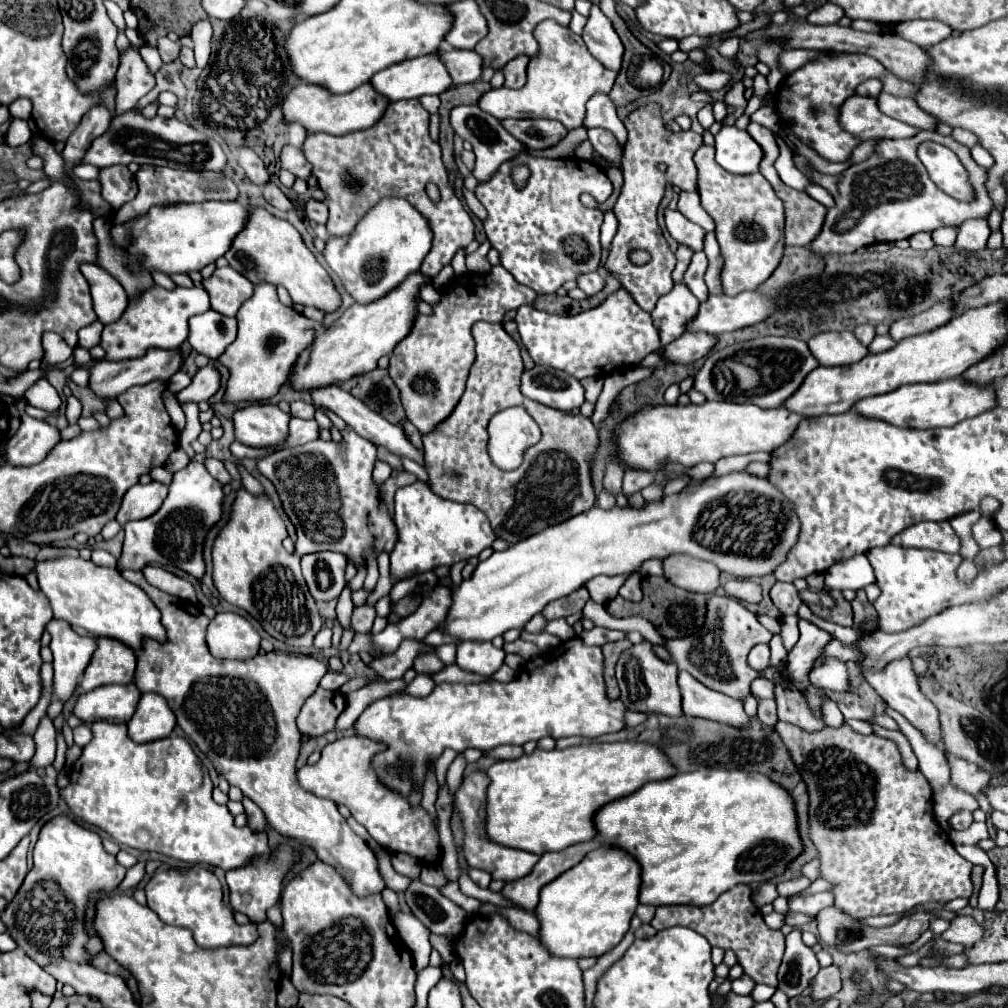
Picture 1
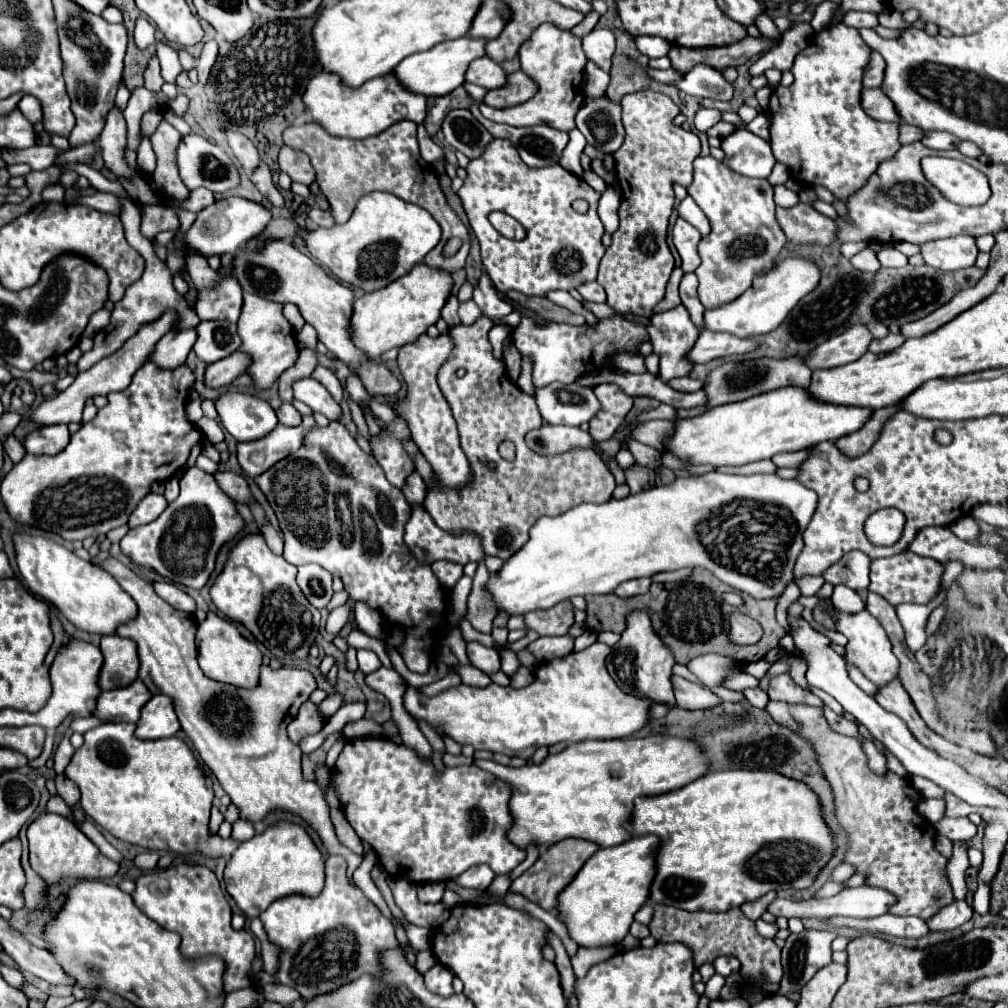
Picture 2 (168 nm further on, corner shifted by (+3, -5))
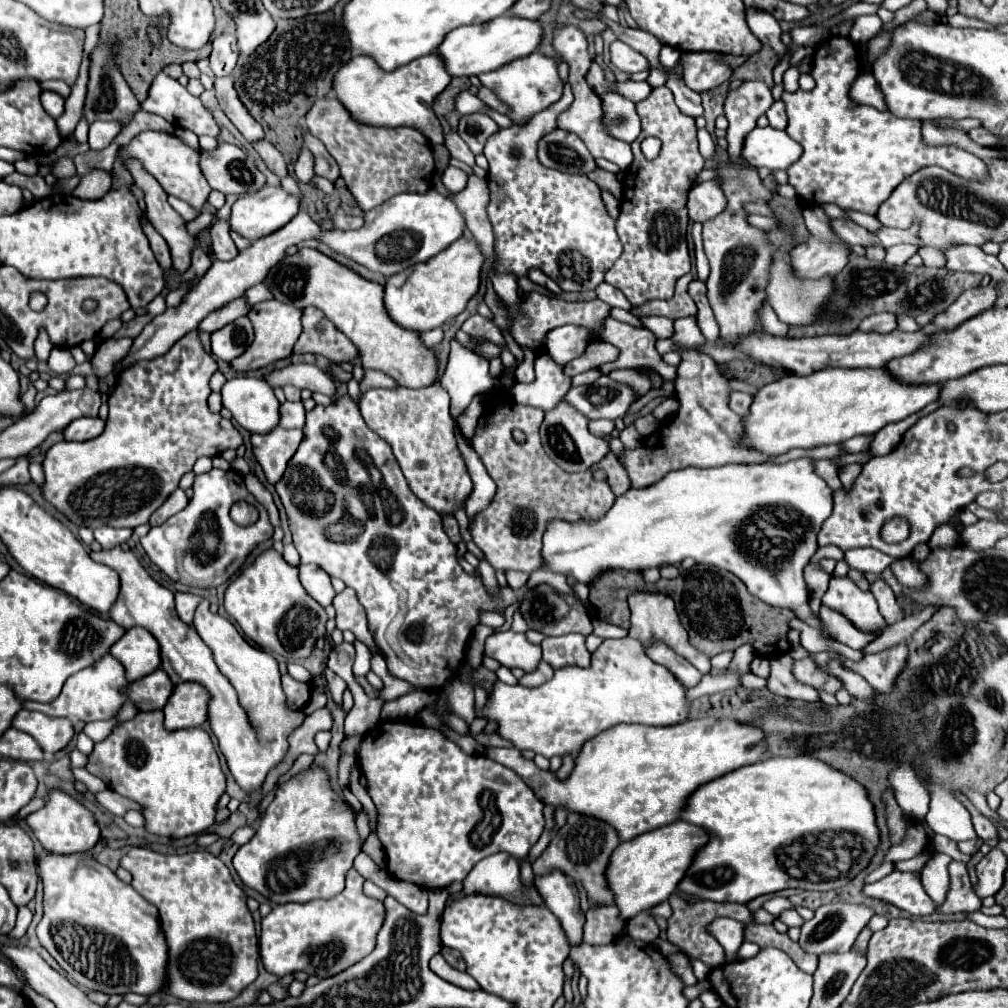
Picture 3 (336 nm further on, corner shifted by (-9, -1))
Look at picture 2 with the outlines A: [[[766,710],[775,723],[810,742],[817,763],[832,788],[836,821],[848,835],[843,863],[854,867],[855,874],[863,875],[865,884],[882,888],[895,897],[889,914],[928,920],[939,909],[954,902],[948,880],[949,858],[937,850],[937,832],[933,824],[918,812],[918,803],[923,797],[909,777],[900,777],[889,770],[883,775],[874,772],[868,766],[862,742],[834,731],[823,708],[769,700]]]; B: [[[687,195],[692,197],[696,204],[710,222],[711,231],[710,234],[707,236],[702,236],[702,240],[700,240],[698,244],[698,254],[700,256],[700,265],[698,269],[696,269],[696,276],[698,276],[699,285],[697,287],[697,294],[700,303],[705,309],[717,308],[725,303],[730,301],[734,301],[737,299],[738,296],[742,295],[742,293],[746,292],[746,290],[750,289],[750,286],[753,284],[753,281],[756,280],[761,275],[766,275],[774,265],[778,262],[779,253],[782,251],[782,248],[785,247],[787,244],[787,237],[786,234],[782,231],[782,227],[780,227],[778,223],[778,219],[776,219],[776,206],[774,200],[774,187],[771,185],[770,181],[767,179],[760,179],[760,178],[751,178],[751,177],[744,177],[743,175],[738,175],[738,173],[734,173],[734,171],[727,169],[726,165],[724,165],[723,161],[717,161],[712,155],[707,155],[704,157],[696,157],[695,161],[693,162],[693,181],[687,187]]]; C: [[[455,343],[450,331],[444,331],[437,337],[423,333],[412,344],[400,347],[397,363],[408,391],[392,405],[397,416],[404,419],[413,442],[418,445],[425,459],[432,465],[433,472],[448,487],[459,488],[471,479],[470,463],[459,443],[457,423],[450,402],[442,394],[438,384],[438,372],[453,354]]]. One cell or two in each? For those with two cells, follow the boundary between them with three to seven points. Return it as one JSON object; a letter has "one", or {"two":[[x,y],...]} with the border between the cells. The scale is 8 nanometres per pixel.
{"A":"one","B":"one","C":"one"}

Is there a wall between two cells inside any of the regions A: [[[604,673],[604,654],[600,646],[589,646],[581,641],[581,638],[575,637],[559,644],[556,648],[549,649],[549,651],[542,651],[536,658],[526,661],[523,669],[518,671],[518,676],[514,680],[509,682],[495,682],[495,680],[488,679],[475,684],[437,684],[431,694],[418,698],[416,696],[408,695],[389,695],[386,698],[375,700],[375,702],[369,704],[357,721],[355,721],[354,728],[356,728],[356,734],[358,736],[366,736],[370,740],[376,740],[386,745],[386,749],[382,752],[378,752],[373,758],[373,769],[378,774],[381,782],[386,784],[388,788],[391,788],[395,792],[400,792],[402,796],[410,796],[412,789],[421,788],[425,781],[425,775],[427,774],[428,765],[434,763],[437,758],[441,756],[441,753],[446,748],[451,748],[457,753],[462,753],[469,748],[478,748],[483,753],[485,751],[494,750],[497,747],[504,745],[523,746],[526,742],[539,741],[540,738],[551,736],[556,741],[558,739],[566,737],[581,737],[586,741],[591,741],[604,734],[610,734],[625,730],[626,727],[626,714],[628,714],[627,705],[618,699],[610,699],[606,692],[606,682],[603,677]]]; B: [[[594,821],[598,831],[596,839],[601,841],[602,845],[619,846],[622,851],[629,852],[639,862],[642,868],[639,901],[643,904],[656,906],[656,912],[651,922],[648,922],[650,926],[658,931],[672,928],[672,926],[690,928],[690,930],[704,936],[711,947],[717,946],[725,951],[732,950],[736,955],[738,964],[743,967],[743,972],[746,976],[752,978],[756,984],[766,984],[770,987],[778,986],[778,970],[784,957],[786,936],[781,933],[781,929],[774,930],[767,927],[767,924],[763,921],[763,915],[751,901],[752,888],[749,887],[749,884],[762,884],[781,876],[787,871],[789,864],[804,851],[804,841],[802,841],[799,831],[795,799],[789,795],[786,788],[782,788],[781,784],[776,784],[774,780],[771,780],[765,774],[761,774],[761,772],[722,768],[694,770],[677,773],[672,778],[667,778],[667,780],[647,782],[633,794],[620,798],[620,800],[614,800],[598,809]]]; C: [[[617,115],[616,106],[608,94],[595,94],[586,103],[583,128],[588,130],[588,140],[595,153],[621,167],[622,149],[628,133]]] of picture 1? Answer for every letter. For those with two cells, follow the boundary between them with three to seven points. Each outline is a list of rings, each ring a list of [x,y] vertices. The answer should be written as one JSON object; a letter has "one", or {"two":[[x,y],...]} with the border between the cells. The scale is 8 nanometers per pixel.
{"A":"one","B":{"two":[[748,885],[738,883],[706,905],[663,904],[656,907]]},"C":{"two":[[588,131],[594,126],[604,127],[613,134],[617,143],[622,148]]}}

